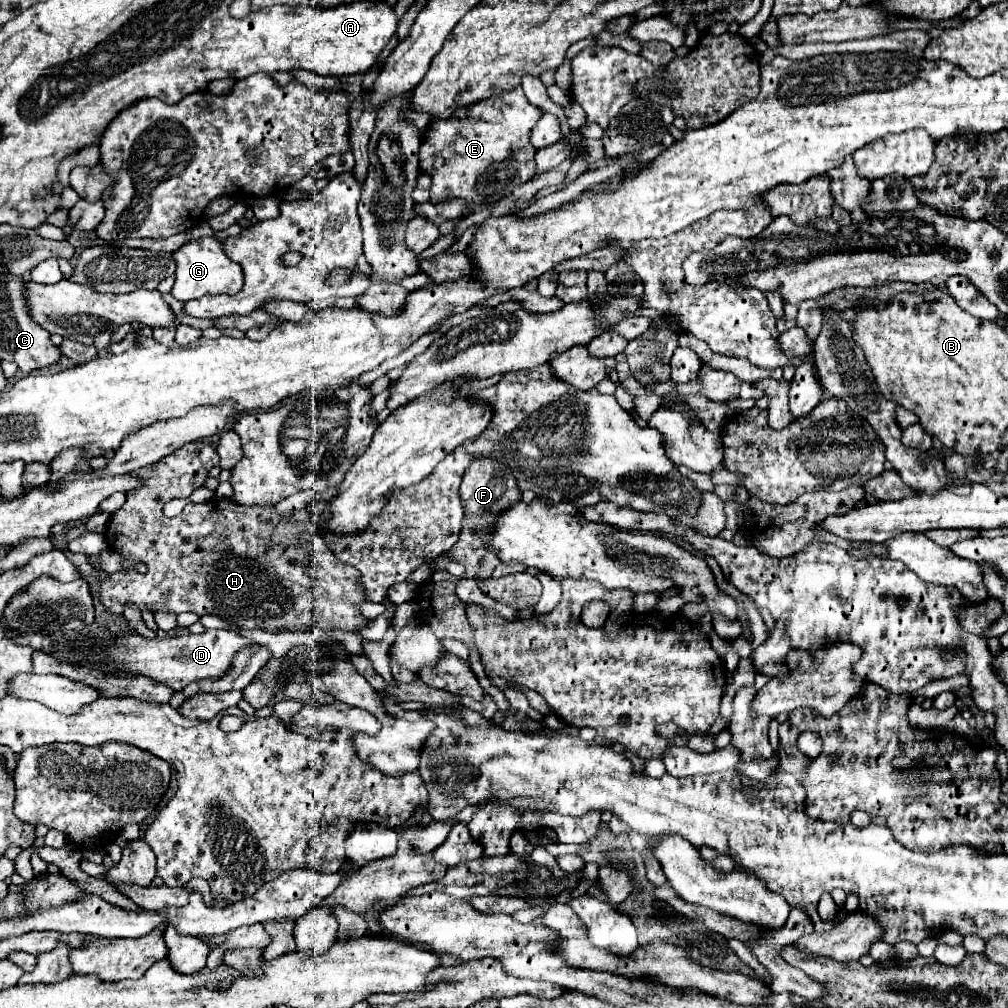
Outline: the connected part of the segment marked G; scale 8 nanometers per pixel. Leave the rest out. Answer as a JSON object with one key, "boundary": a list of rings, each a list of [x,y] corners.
{"boundary":[[[199,237],[195,241],[183,243],[179,249],[173,251],[173,259],[177,263],[175,271],[175,285],[171,295],[179,301],[199,299],[207,293],[237,293],[243,287],[243,271],[237,263],[233,263],[227,253],[223,251],[221,241],[215,237]]]}

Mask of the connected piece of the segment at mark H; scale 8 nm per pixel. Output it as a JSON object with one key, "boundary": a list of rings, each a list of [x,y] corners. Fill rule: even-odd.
{"boundary":[[[195,441],[163,457],[159,463],[153,463],[139,471],[139,475],[143,475],[143,489],[133,489],[131,493],[127,493],[125,505],[111,515],[107,525],[107,543],[121,555],[143,561],[147,565],[147,573],[139,575],[135,571],[119,571],[101,581],[99,593],[105,609],[109,609],[113,615],[121,615],[123,605],[131,601],[139,605],[139,609],[149,609],[153,613],[171,611],[179,615],[183,611],[193,611],[197,615],[217,615],[237,629],[263,629],[269,633],[281,633],[315,627],[317,621],[321,621],[321,631],[363,631],[369,625],[369,619],[361,613],[361,605],[365,603],[361,573],[339,561],[335,553],[325,545],[325,541],[317,537],[317,533],[305,533],[301,537],[303,543],[297,545],[279,545],[281,557],[269,557],[269,553],[273,551],[271,535],[283,521],[283,515],[279,515],[273,505],[247,507],[231,499],[217,501],[213,497],[205,503],[187,503],[185,509],[173,519],[167,519],[163,515],[163,505],[167,501],[179,497],[187,499],[197,487],[203,485],[209,469],[215,465],[219,465],[217,451],[205,441]]]}

